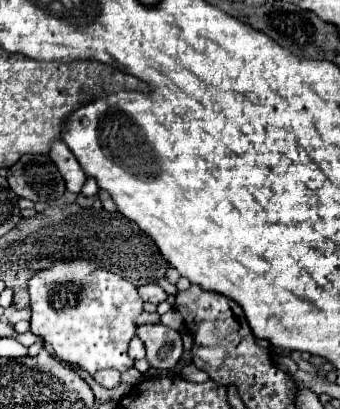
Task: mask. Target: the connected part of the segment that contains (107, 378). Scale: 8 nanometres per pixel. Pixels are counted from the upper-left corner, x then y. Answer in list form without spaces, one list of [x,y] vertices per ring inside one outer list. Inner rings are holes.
[[[104,369],[104,371],[98,371],[94,375],[96,383],[100,383],[102,387],[106,389],[114,389],[120,385],[120,371],[112,371],[112,369]]]

